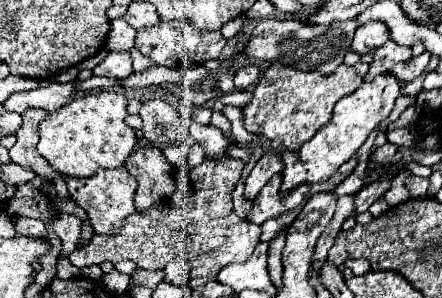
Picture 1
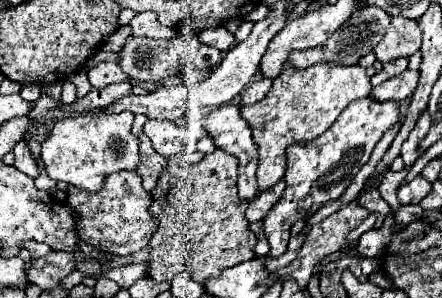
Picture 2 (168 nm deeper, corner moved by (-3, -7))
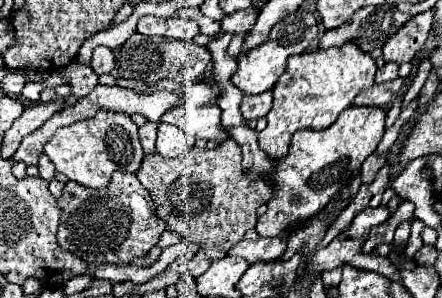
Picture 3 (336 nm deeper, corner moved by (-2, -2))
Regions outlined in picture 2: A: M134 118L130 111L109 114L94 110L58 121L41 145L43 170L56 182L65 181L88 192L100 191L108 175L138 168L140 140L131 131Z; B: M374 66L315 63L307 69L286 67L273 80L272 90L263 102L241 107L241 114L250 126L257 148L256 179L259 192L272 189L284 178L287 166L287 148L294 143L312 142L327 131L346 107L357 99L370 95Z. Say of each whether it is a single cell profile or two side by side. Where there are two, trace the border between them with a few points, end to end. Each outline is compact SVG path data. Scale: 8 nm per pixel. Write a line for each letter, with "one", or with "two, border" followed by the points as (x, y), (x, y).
A: one
B: one

